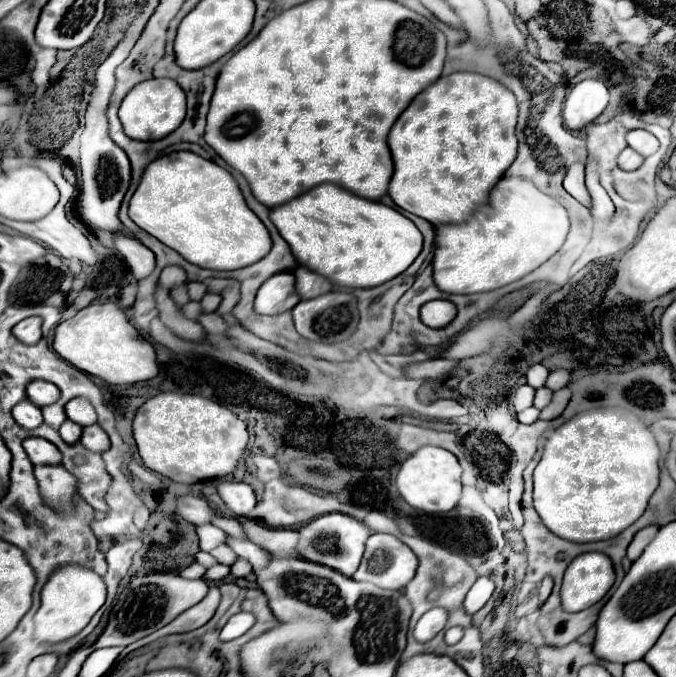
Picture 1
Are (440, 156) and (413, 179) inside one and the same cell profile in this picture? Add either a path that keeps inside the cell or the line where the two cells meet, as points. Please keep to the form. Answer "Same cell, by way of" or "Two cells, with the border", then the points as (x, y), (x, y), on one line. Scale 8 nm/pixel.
Same cell, by way of (422, 164)

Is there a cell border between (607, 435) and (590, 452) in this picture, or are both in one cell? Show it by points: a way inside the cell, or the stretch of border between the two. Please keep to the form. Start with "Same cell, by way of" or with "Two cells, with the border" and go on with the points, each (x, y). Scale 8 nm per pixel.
Same cell, by way of (596, 443)

